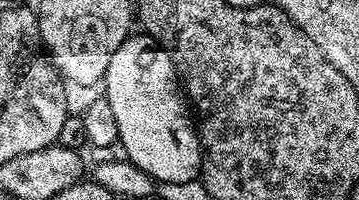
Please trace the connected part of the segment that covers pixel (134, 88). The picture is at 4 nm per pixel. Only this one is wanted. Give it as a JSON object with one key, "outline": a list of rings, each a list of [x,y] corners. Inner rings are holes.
{"outline":[[[137,32],[119,44],[115,56],[111,56],[111,64],[107,64],[104,86],[104,97],[108,98],[115,111],[115,120],[119,123],[119,146],[125,149],[124,157],[128,161],[134,162],[143,173],[158,183],[189,182],[198,177],[203,153],[199,130],[191,117],[175,64],[169,53],[157,45],[156,40],[144,32]]]}

